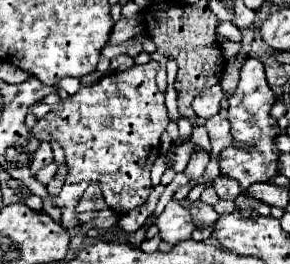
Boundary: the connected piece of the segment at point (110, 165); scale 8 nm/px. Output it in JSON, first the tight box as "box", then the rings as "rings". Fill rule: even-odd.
{"box":[31,59,169,215],"rings":[[[151,59],[145,65],[133,65],[125,71],[115,71],[101,77],[89,87],[81,87],[77,93],[59,101],[43,119],[31,129],[39,141],[55,141],[65,151],[65,165],[69,173],[59,195],[49,199],[61,211],[73,211],[85,193],[87,185],[97,181],[101,185],[107,205],[125,215],[133,207],[141,205],[151,193],[151,167],[161,153],[161,133],[165,131],[169,117],[165,97],[159,93],[155,75],[159,63]]]}

